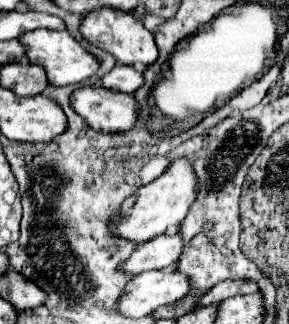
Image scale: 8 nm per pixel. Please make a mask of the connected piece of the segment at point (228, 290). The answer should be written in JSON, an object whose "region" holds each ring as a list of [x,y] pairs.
{"region":[[[224,280],[202,296],[200,306],[206,306],[206,304],[218,302],[218,300],[226,300],[234,294],[250,294],[256,290],[258,290],[258,284],[254,284],[254,280]]]}

